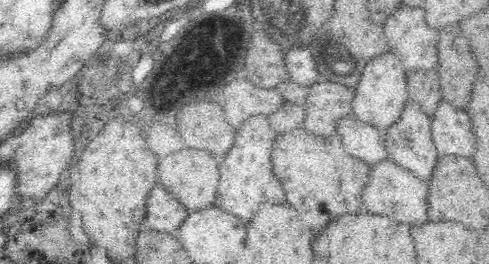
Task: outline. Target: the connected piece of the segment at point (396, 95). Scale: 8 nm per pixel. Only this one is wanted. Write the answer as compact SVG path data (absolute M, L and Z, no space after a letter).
M391 52L375 56L367 62L361 74L361 80L355 88L353 102L351 102L351 110L357 120L359 118L369 120L371 124L379 126L379 130L384 130L401 114L405 100L405 88L405 70L403 70L401 60Z

